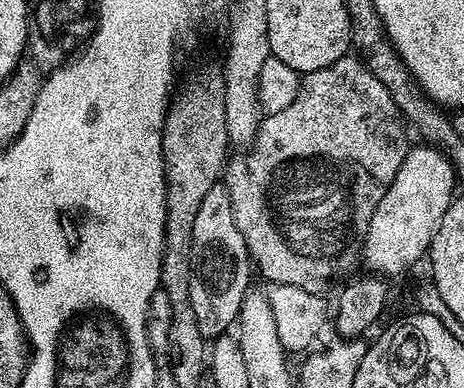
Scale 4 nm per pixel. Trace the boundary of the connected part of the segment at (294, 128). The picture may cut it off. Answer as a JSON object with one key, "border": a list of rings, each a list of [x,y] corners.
{"border":[[[347,54],[339,61],[327,65],[323,69],[315,69],[308,72],[302,78],[299,85],[299,93],[295,93],[295,101],[287,105],[287,109],[279,109],[279,113],[274,115],[265,115],[257,125],[257,135],[253,138],[251,146],[244,153],[237,153],[228,160],[227,166],[223,172],[223,185],[231,197],[231,205],[235,213],[235,225],[239,225],[239,233],[243,233],[243,241],[249,250],[250,260],[261,262],[261,273],[269,279],[270,284],[295,285],[295,289],[307,289],[318,293],[324,292],[324,287],[328,283],[333,283],[336,279],[344,280],[345,271],[353,267],[353,262],[358,262],[361,248],[365,242],[365,234],[371,225],[371,217],[383,201],[383,193],[395,181],[395,173],[399,173],[399,165],[407,157],[411,146],[411,140],[405,136],[407,124],[401,114],[401,110],[395,105],[391,93],[371,73],[368,67],[361,62],[360,58]]]}

